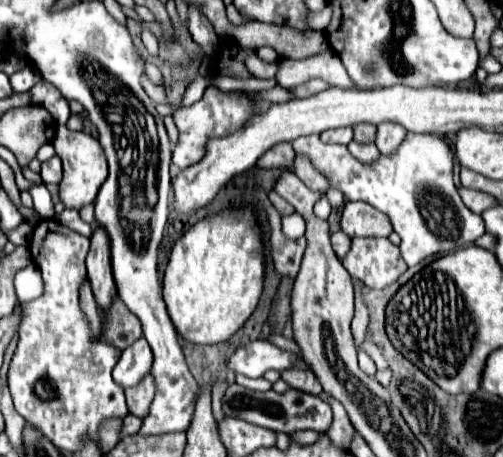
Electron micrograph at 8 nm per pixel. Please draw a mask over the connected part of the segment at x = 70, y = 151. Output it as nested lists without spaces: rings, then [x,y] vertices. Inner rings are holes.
[[[64,125],[58,127],[52,145],[54,145],[54,149],[56,149],[56,153],[64,165],[64,177],[60,181],[60,193],[58,193],[60,201],[64,203],[66,209],[80,211],[84,205],[94,203],[98,187],[102,187],[102,183],[106,181],[108,167],[106,167],[102,147],[100,147],[98,139],[94,139],[82,131],[70,131]]]

